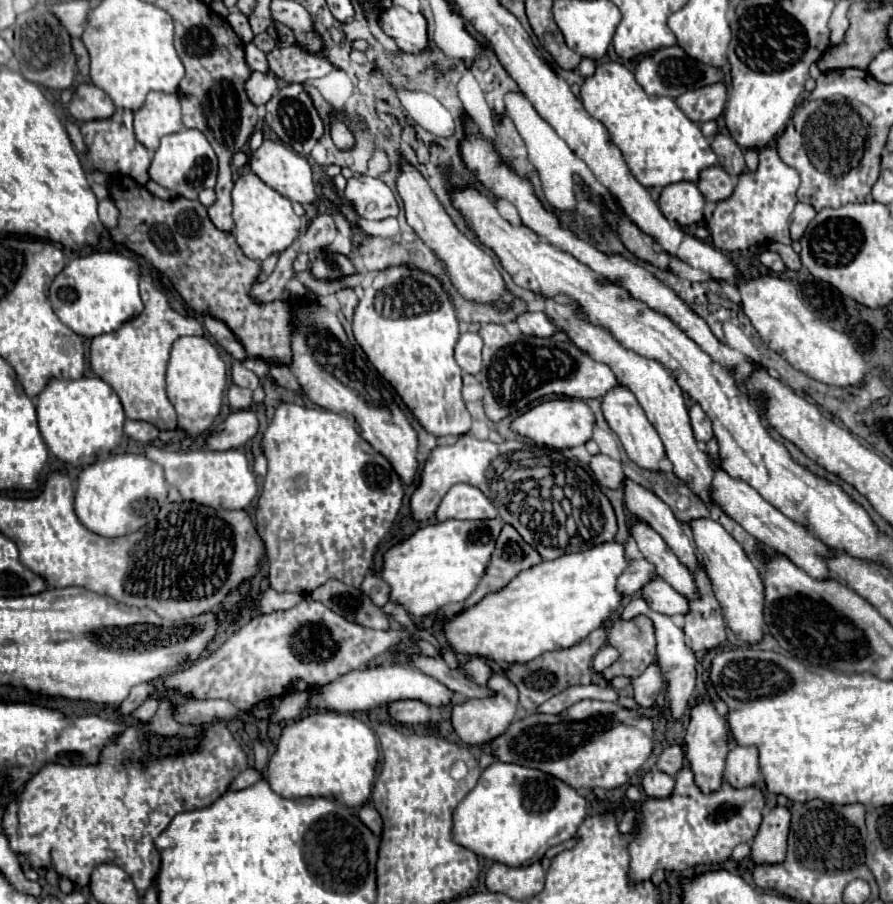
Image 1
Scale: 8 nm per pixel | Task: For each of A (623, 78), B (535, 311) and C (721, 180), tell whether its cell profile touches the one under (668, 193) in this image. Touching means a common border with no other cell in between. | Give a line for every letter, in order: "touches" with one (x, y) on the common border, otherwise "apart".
A: touches (678, 182)
B: apart
C: touches (701, 193)

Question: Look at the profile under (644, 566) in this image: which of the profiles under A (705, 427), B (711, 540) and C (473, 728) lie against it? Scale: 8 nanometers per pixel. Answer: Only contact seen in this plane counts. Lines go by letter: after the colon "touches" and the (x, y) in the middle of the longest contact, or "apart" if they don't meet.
A: apart
B: apart
C: apart

